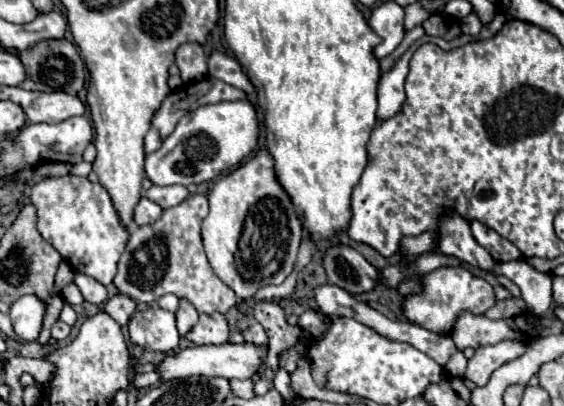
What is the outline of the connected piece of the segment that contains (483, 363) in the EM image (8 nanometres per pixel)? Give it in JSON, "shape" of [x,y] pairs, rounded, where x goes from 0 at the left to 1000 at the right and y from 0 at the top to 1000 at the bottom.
{"shape":[[[894,840],[883,850],[865,850],[844,860],[840,879],[830,889],[823,929],[833,933],[844,953],[858,953],[869,933],[869,919],[887,904],[897,884],[915,884],[933,865],[933,850],[922,840]]]}

